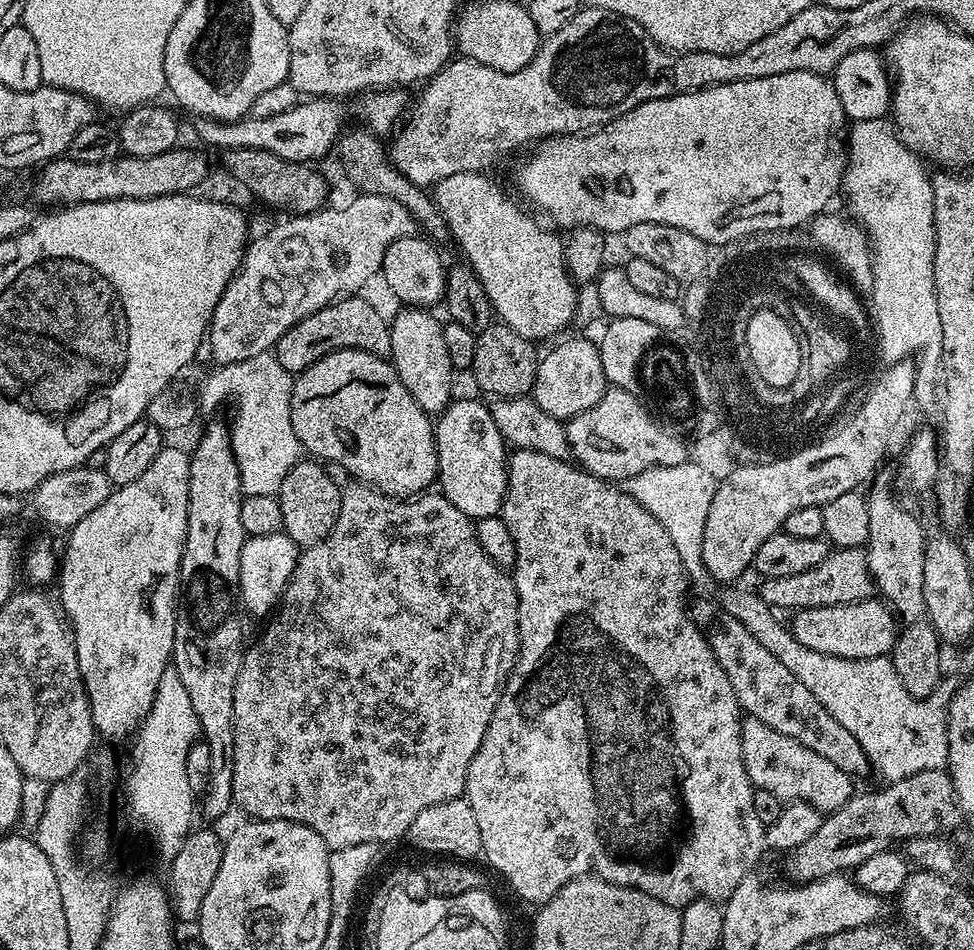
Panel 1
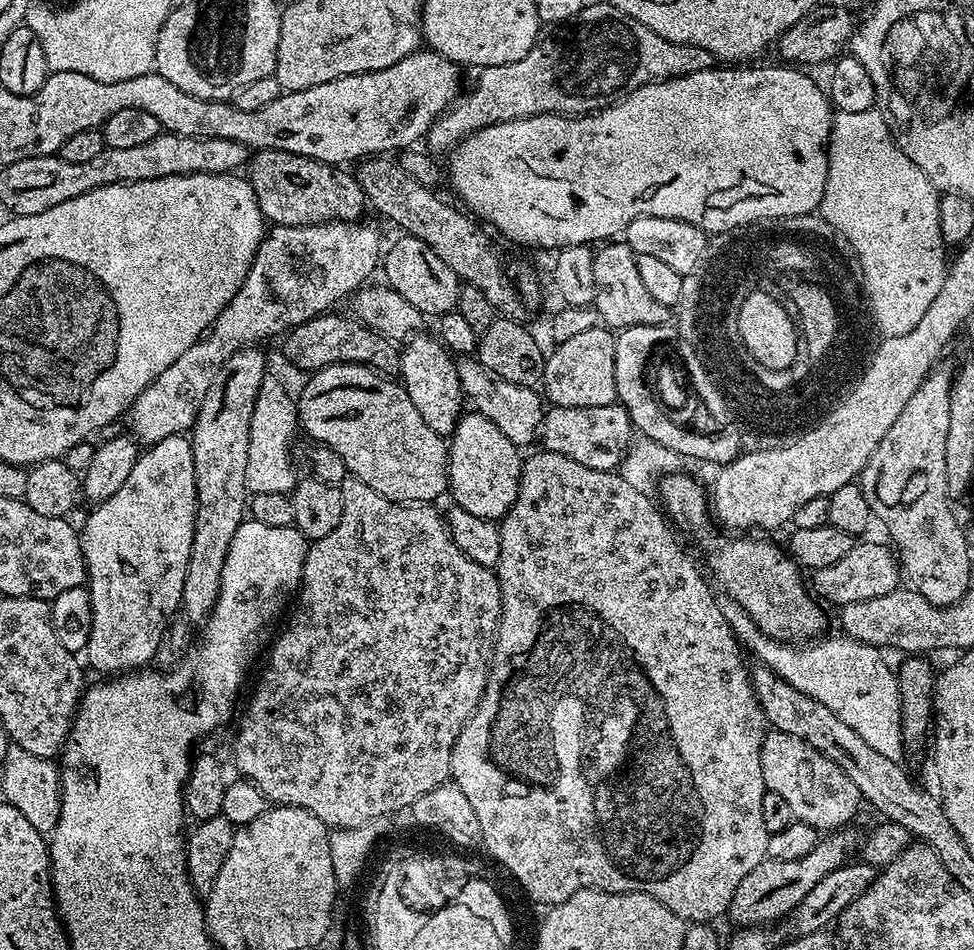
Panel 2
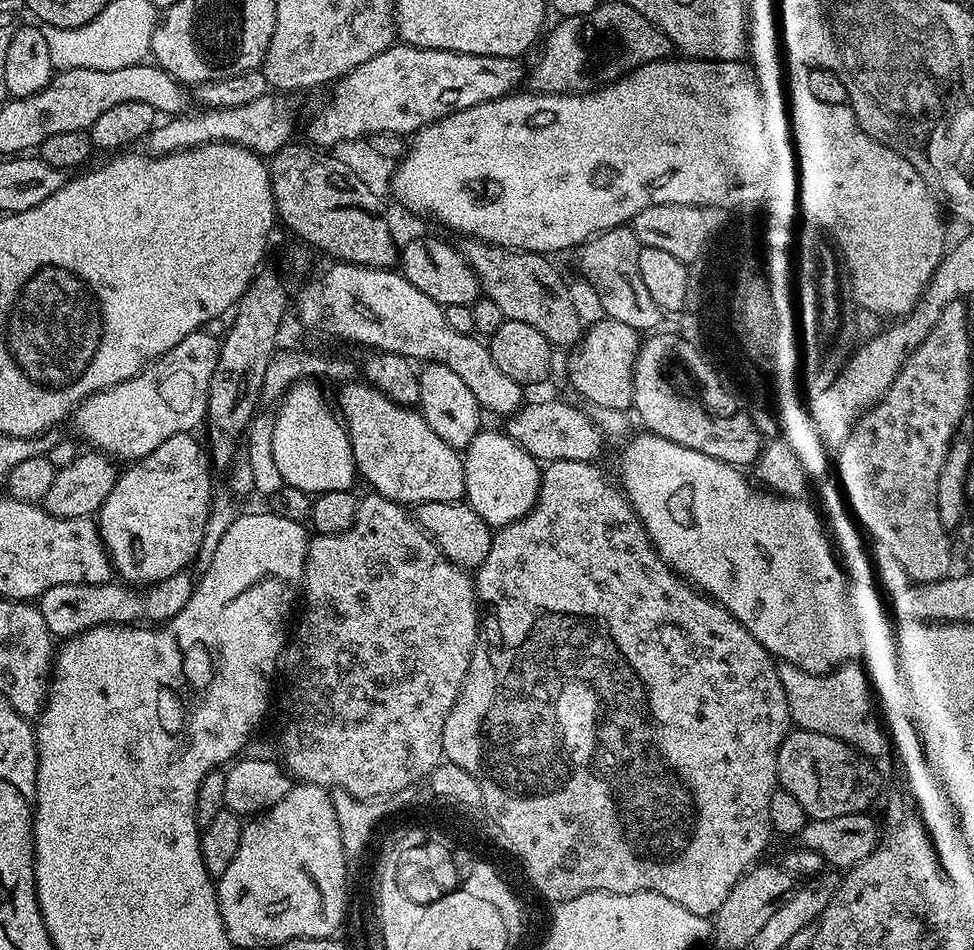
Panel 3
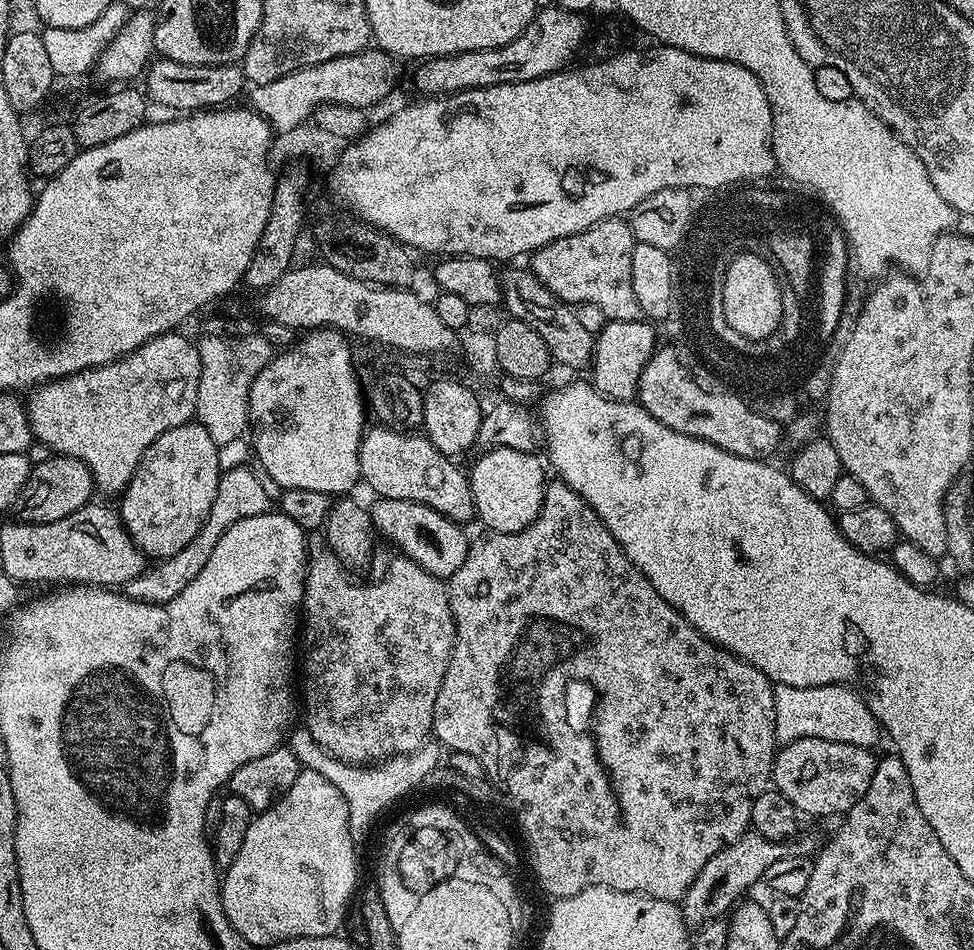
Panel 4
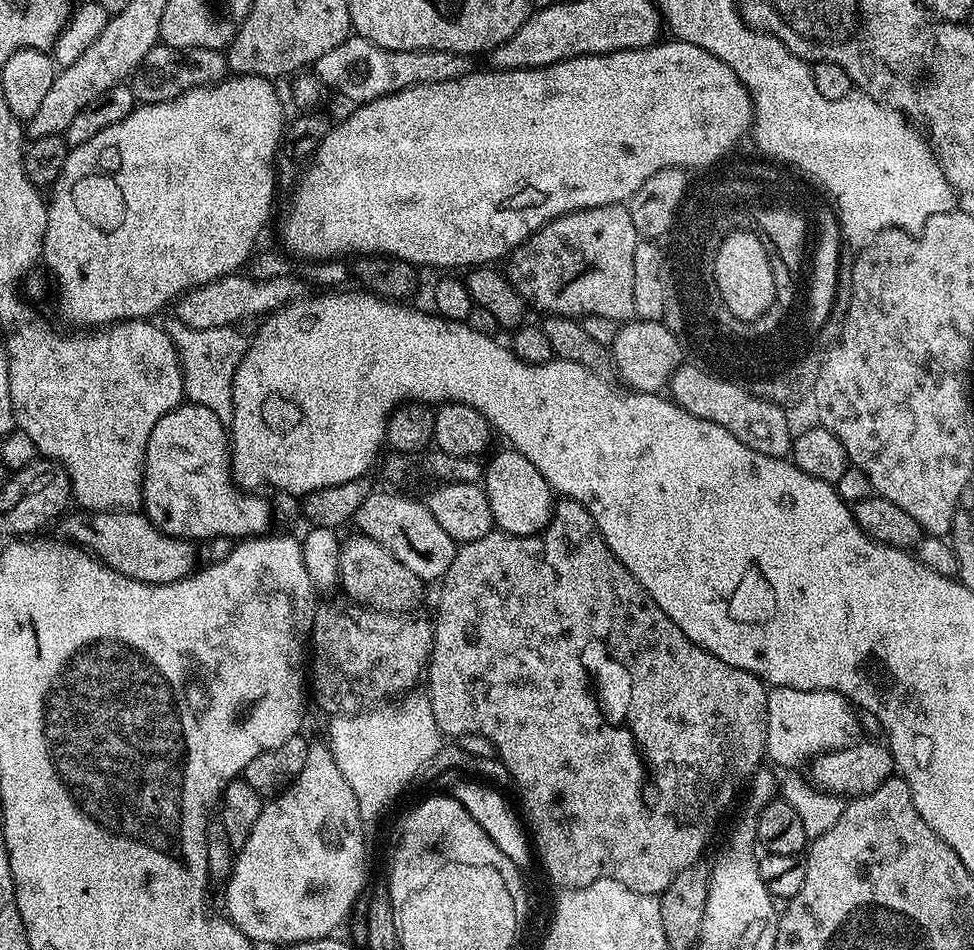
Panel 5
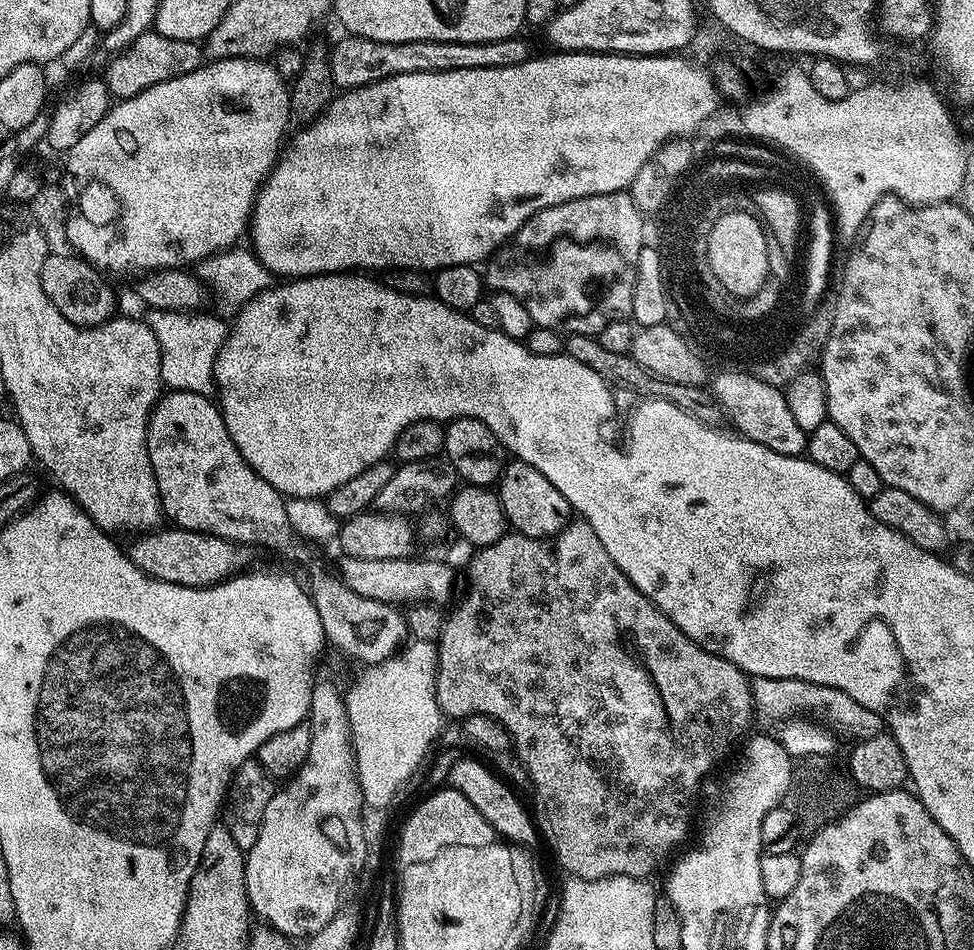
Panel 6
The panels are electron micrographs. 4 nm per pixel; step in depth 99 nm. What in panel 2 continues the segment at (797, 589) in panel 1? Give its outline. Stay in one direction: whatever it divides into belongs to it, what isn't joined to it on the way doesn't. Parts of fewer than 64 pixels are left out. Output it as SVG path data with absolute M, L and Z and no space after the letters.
M866 541L855 543L850 553L846 554L841 561L813 571L814 578L810 582L811 585L813 582L813 591L819 599L826 602L828 600L836 604L835 606L844 607L847 604L878 598L897 590L902 580L902 572L893 549L887 543L884 545Z

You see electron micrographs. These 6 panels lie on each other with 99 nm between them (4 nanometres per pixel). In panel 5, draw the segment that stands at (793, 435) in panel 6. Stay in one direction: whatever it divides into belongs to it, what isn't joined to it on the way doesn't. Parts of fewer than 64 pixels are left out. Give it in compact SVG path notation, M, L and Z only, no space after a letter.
M688 362L681 363L670 381L671 403L682 410L697 416L700 420L709 420L722 430L730 430L738 442L750 446L750 450L767 456L787 457L792 451L794 436L787 426L787 414L781 405L774 401L755 396L747 387L735 384L732 380L723 380L720 376L711 376Z

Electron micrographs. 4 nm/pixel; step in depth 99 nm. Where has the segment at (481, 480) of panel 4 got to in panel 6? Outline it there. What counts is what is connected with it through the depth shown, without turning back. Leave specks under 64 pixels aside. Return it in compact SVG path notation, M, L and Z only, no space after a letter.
M515 458L505 463L498 481L498 495L502 502L502 510L508 519L509 529L513 533L543 540L554 536L570 523L573 515L571 506L562 498L558 486L546 478L534 466Z

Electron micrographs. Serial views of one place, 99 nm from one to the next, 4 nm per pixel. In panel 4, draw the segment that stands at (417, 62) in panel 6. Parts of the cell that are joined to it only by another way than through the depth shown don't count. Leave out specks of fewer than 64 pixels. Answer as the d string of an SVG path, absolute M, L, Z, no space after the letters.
M369 46L362 52L330 58L330 62L294 70L274 82L257 84L251 89L250 104L277 133L286 132L305 123L321 104L372 110L375 104L382 103L395 90L400 80L400 67L402 64L397 57Z

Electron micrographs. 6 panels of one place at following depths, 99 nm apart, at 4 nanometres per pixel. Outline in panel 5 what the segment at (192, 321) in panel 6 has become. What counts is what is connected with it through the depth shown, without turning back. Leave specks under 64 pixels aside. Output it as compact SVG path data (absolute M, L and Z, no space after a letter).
M172 318L166 324L168 337L180 355L180 365L184 375L184 394L191 403L206 406L219 420L232 419L232 387L234 374L246 354L249 341L239 331L239 327L215 328L214 330L194 330L181 320Z

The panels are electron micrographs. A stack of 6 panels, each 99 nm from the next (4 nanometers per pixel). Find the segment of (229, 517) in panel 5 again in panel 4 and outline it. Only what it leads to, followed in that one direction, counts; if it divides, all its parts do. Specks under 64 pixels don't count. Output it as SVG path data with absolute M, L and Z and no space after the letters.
M189 422L166 430L146 450L118 503L120 520L145 557L178 554L202 530L214 506L222 471L216 448L218 441L201 424Z

